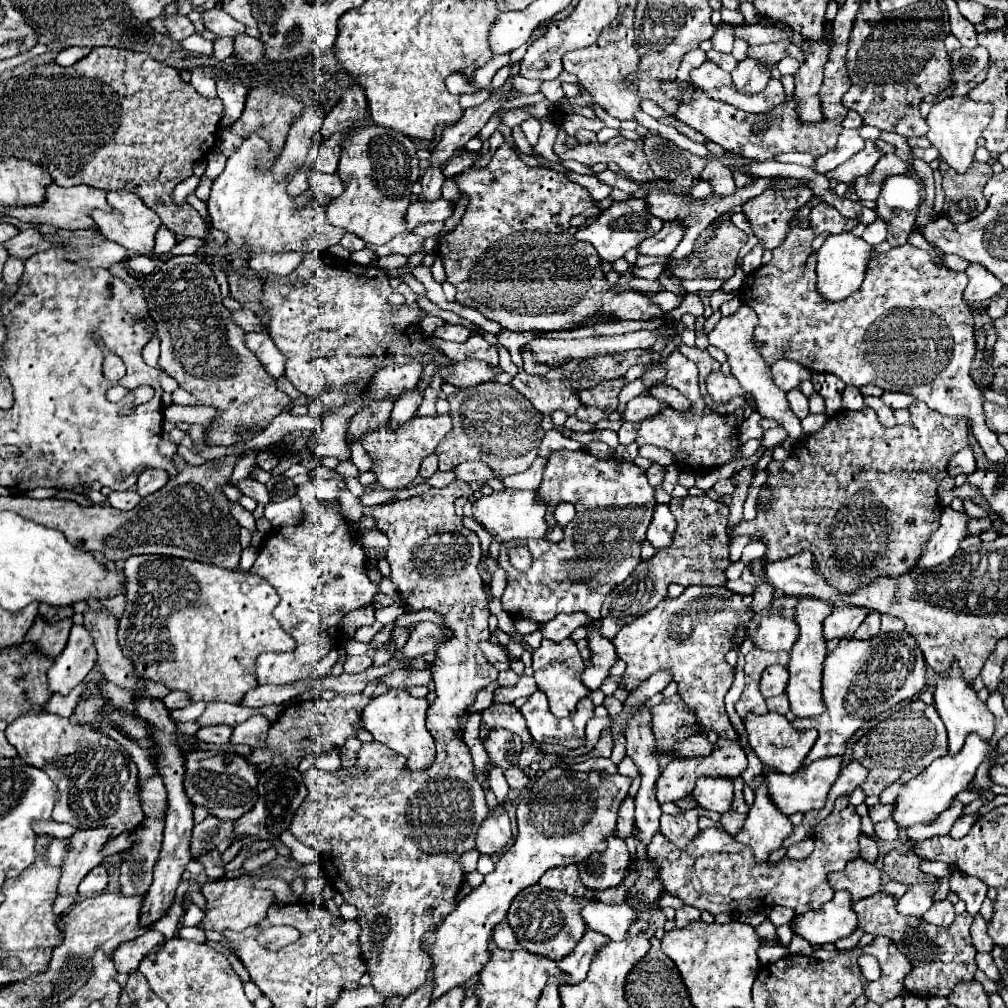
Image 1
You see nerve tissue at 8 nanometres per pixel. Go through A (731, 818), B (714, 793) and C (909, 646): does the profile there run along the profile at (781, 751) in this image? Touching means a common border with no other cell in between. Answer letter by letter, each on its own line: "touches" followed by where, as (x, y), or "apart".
A: apart
B: apart
C: touches (812, 746)

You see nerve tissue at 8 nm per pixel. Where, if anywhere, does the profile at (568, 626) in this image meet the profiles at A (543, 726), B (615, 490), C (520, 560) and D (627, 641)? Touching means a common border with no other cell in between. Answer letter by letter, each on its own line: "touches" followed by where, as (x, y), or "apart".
A: apart
B: touches (568, 613)
C: apart
D: apart

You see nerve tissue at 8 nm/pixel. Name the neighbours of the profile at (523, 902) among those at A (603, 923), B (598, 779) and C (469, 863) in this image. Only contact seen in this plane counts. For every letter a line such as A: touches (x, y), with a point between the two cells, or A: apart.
A: touches (581, 915)
B: touches (517, 895)
C: apart

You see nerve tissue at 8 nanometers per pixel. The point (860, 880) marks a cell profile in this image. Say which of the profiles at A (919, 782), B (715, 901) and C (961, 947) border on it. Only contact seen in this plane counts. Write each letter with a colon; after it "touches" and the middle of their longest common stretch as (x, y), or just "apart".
A: apart
B: touches (838, 871)
C: touches (868, 896)

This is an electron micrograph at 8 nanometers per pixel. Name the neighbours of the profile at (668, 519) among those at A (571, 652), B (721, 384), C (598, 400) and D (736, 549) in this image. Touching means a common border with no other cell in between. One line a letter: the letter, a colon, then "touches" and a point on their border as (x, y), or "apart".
A: apart
B: apart
C: apart
D: apart

